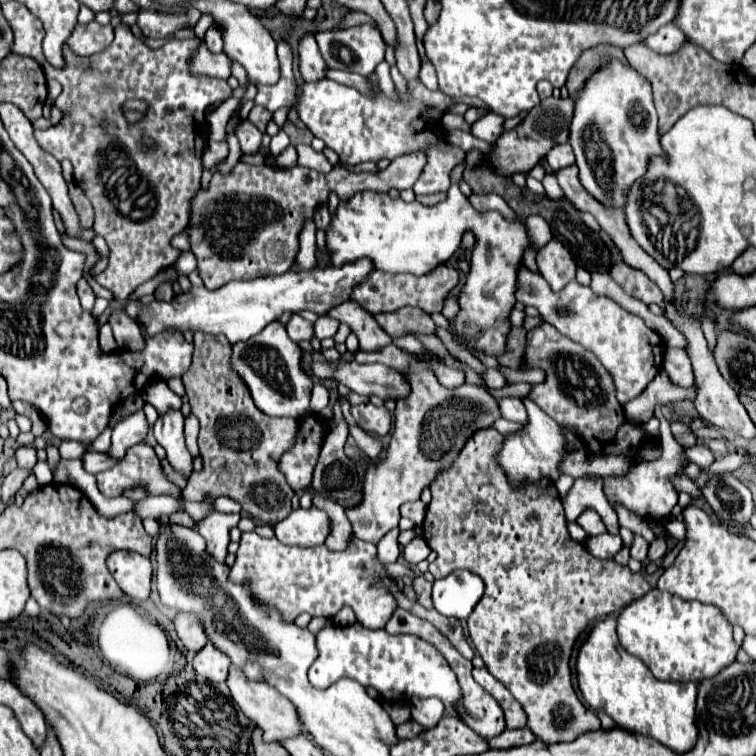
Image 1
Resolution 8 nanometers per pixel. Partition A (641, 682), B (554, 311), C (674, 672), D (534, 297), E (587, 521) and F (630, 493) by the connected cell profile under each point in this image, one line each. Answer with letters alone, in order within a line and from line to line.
A
B D
C
E
F

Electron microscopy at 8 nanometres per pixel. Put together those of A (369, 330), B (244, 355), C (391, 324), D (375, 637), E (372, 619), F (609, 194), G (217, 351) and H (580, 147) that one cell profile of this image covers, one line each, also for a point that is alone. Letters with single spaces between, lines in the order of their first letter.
A
B
C
D
E
F H
G

